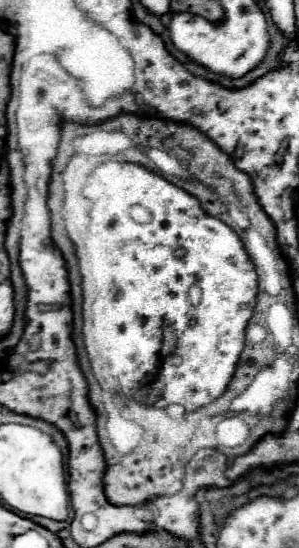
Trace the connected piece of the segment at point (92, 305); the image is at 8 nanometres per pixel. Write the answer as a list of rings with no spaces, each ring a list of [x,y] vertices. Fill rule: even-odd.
[[[112,160],[104,162],[102,166],[92,171],[89,181],[90,188],[85,188],[82,195],[88,176],[84,178],[78,176],[76,162],[68,164],[64,172],[64,188],[66,188],[64,222],[66,222],[66,232],[70,234],[70,240],[76,244],[76,254],[80,258],[86,350],[90,354],[96,380],[100,382],[102,390],[114,396],[132,396],[132,390],[142,388],[142,374],[158,374],[162,364],[160,348],[164,340],[162,322],[172,320],[174,326],[178,326],[178,350],[176,354],[168,356],[170,364],[176,364],[180,358],[184,358],[184,346],[186,346],[186,364],[194,368],[194,398],[188,400],[184,406],[186,410],[196,410],[200,406],[210,404],[226,390],[236,370],[238,356],[244,348],[244,330],[256,306],[256,294],[258,294],[256,272],[238,234],[222,220],[212,218],[202,210],[202,208],[224,208],[224,204],[220,202],[218,194],[204,184],[184,182],[176,176],[168,176],[166,182],[158,174],[136,164],[118,164]],[[134,204],[148,208],[152,220],[146,224],[134,222],[130,216],[130,208]],[[176,246],[182,246],[186,250],[182,262],[174,256]],[[192,286],[200,288],[198,304],[190,300]]]

